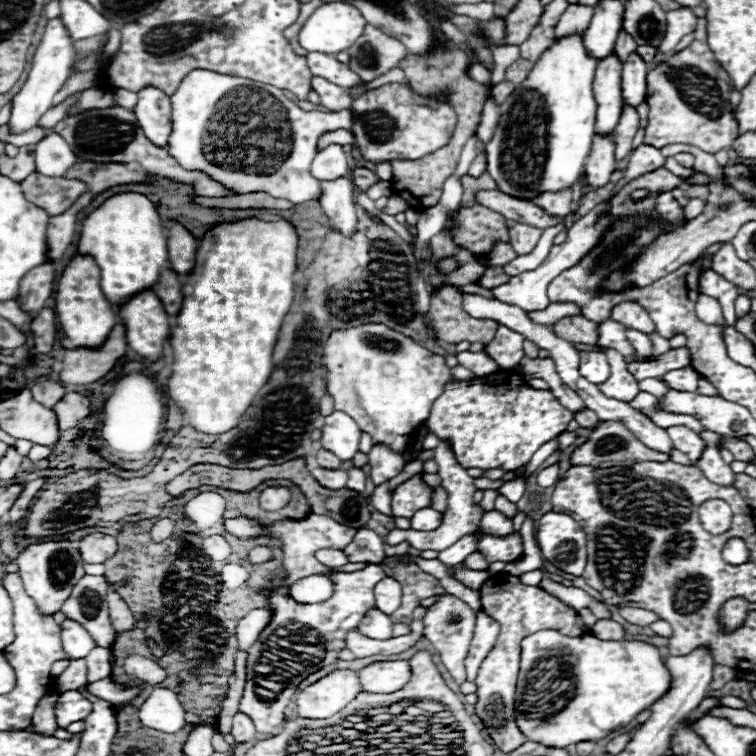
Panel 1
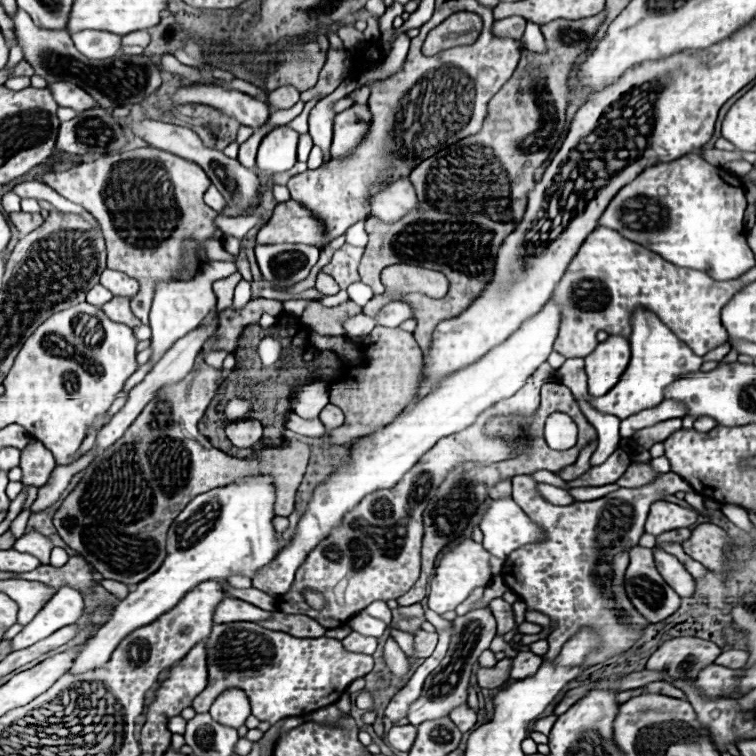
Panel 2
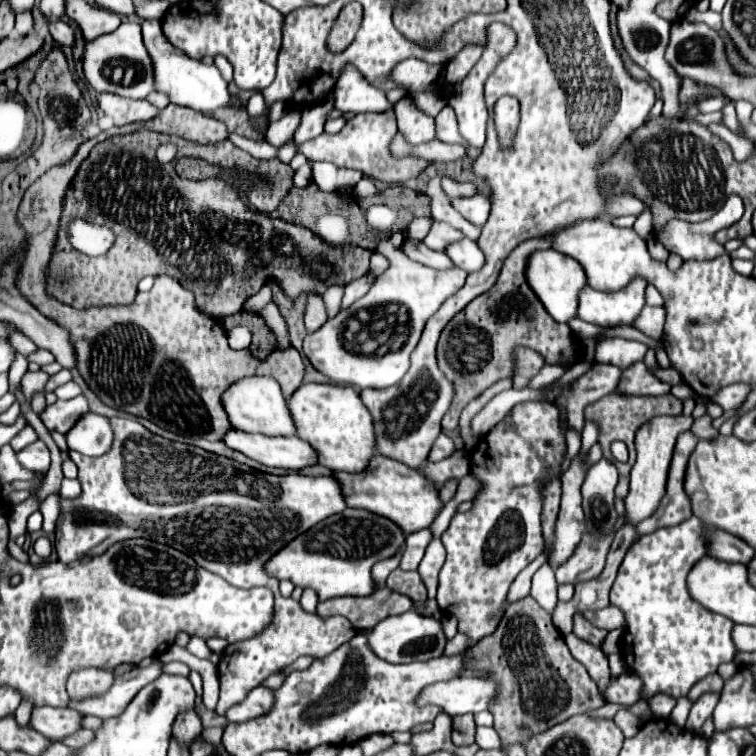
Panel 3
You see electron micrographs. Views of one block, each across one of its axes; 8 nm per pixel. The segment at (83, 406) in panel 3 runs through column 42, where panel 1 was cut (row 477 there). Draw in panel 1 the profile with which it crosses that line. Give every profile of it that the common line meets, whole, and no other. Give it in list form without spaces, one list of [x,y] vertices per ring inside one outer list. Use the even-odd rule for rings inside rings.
[[[422,474],[412,476],[410,480],[402,482],[392,494],[392,514],[402,518],[412,518],[416,510],[430,506],[432,486],[422,480]]]

